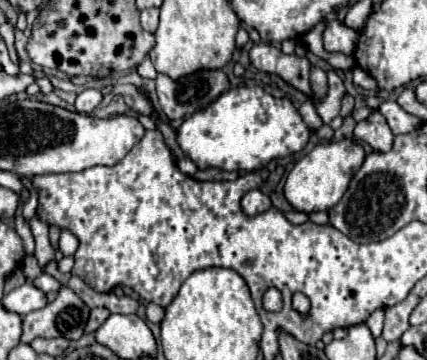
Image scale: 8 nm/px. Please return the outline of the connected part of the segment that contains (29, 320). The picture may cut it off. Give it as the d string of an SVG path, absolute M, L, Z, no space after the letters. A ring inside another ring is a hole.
M62 288L54 302L24 316L22 342L30 344L34 338L78 340L84 334L88 314L88 306L70 288Z

